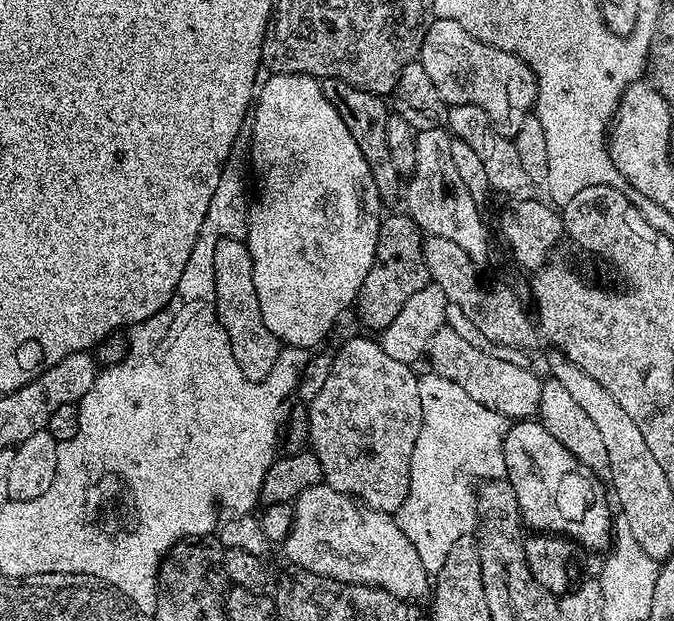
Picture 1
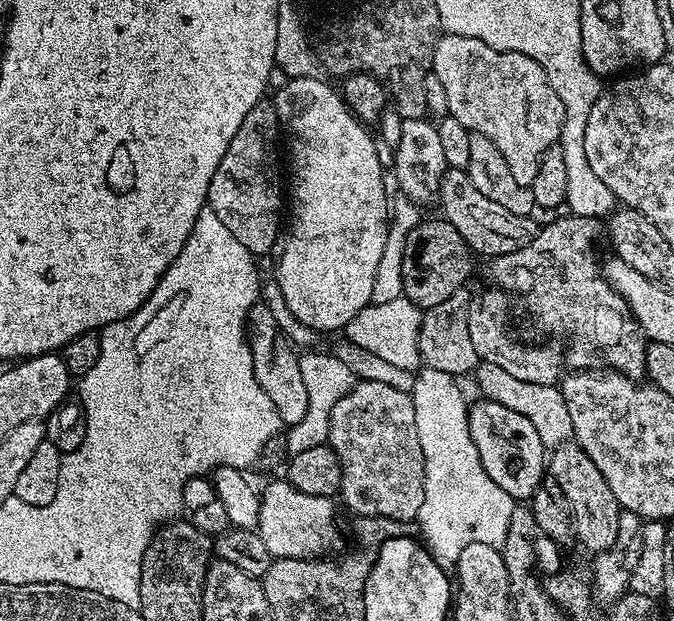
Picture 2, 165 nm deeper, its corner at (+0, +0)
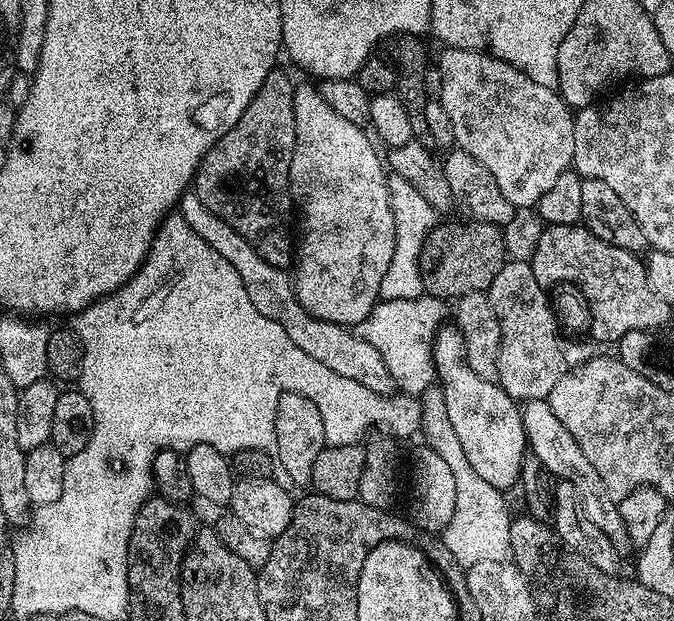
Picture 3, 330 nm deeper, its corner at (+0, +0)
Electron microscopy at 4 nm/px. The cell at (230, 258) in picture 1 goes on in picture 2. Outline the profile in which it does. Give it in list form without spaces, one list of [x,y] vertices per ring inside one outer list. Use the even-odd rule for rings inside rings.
[[[258,302],[250,309],[247,333],[258,386],[262,386],[266,398],[270,398],[270,402],[274,402],[274,406],[280,411],[280,419],[285,425],[291,426],[294,423],[302,422],[306,415],[307,398],[305,383],[302,382],[299,370],[299,355],[297,349],[280,331],[278,322],[267,304]]]

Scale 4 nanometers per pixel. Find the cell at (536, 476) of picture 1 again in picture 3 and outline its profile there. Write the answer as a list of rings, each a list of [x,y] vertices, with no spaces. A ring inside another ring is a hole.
[[[444,322],[437,329],[432,342],[432,361],[435,364],[435,379],[446,400],[446,414],[450,414],[450,426],[454,426],[454,434],[458,434],[458,442],[462,442],[462,450],[466,454],[466,459],[470,461],[470,466],[474,466],[474,474],[478,474],[482,482],[490,482],[490,486],[495,488],[515,489],[522,466],[526,463],[524,418],[517,401],[509,398],[496,380],[478,378],[478,374],[474,374],[474,370],[468,368],[468,361],[464,359],[462,334],[455,323]]]

